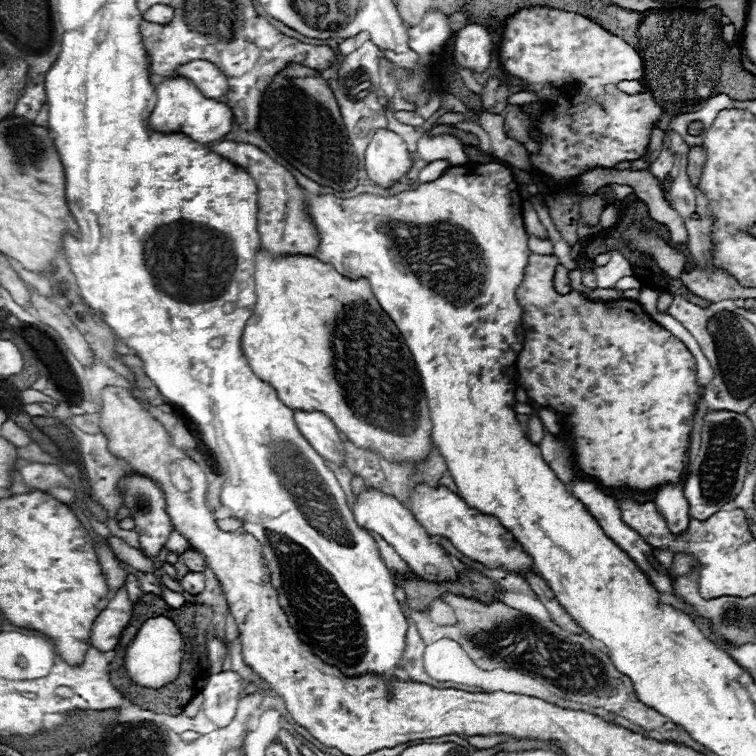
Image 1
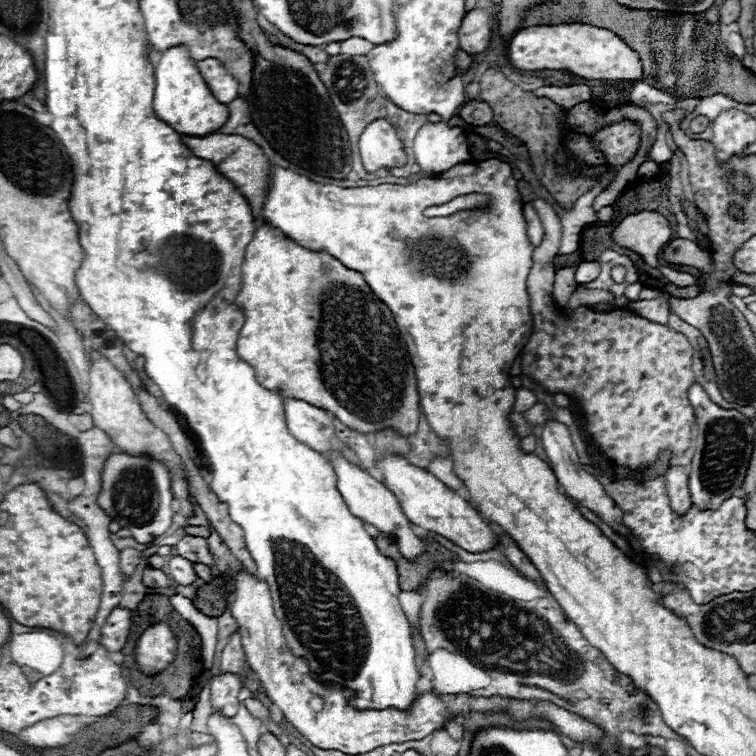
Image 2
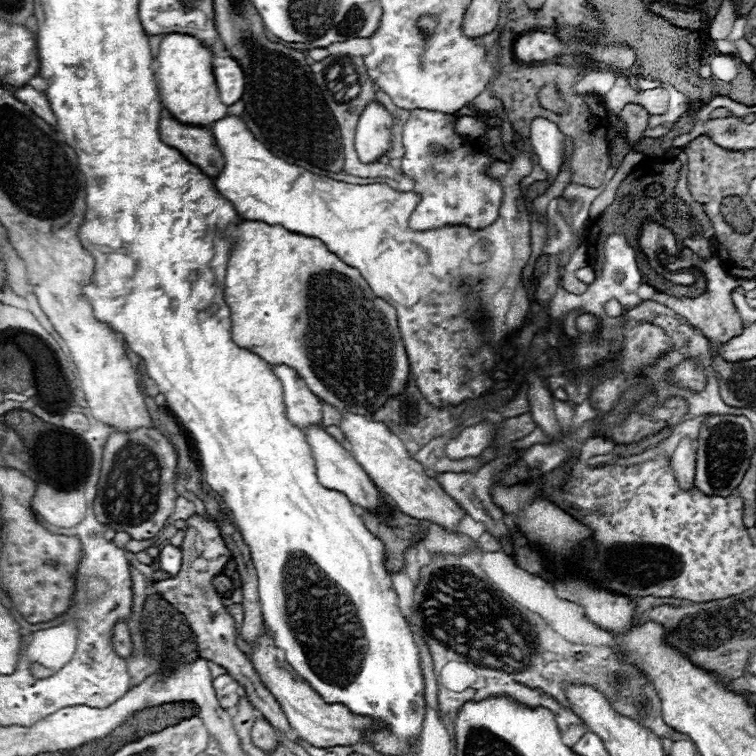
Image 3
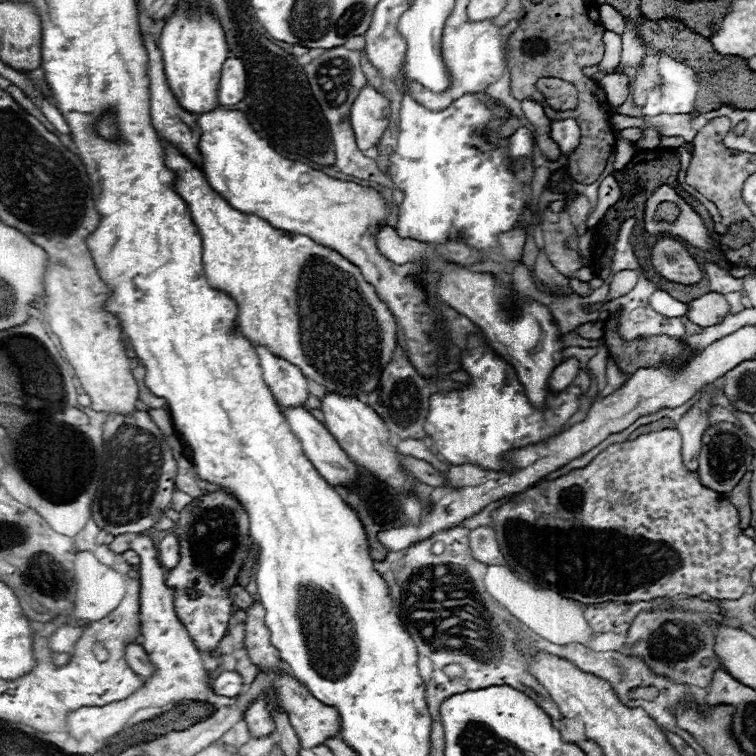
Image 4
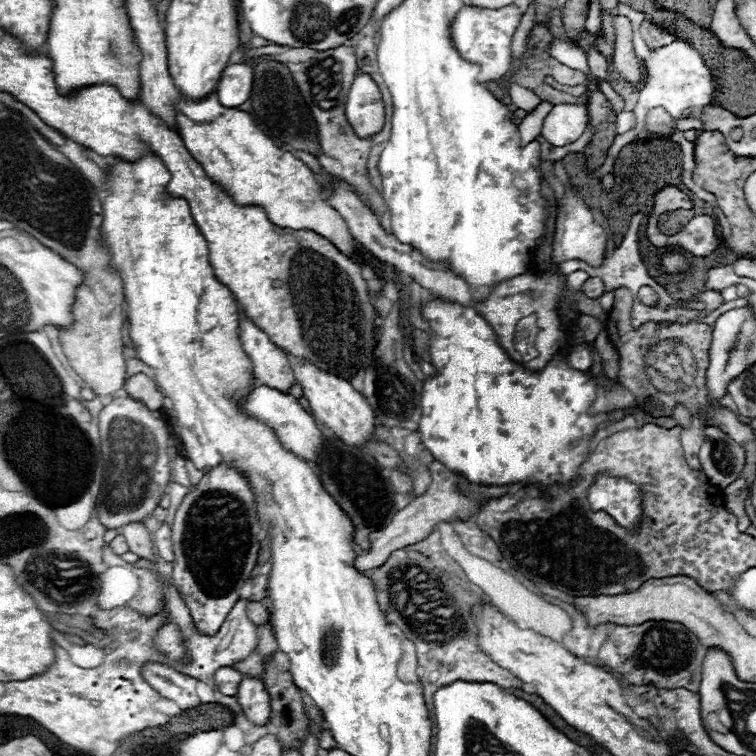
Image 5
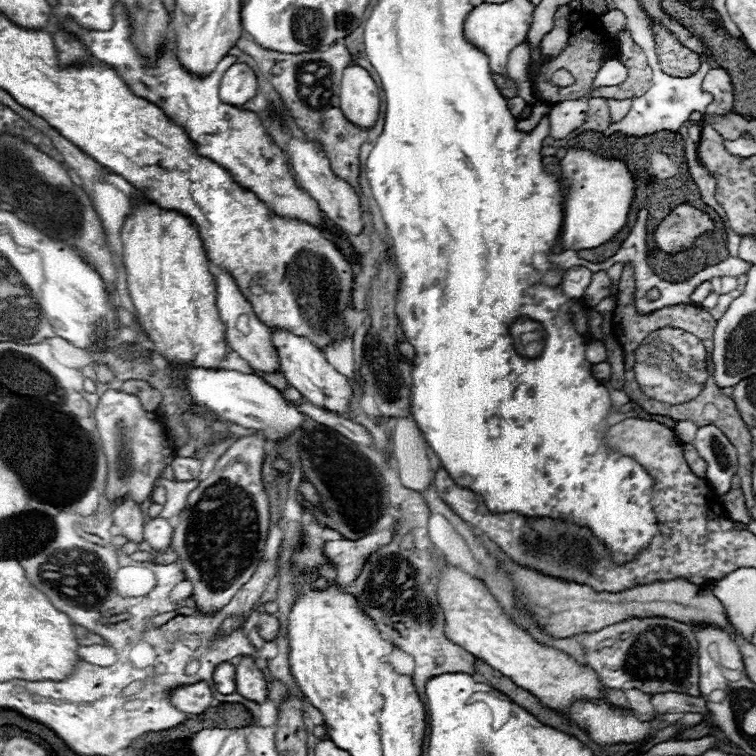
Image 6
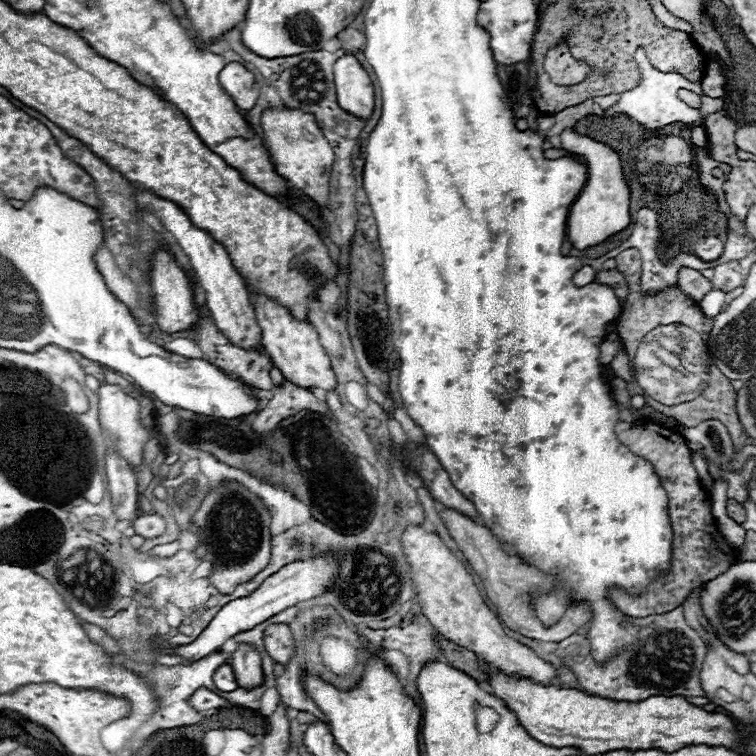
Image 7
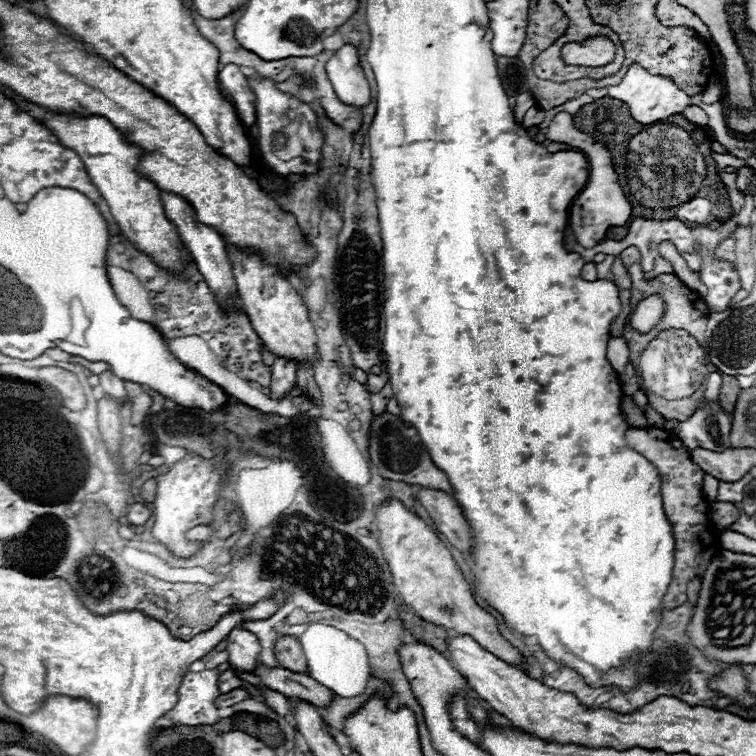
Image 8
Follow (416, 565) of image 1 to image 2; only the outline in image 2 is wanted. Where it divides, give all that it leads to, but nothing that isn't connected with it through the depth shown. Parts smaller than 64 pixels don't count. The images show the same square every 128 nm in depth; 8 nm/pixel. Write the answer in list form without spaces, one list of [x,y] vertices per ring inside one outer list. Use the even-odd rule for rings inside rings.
[[[332,450],[330,454],[334,454],[332,466],[334,466],[334,472],[336,472],[336,476],[338,476],[338,490],[342,492],[344,502],[348,504],[348,510],[350,510],[356,518],[360,518],[360,520],[376,526],[382,534],[392,536],[392,538],[396,540],[396,544],[398,544],[400,554],[402,554],[404,558],[408,558],[410,562],[414,562],[422,552],[426,552],[424,542],[414,534],[412,522],[410,522],[410,520],[406,518],[406,514],[402,512],[400,502],[396,500],[396,496],[394,496],[382,482],[374,480],[366,470],[362,470],[362,468],[358,468],[358,466],[350,464],[348,460],[344,460],[344,456],[342,456],[338,450]]]

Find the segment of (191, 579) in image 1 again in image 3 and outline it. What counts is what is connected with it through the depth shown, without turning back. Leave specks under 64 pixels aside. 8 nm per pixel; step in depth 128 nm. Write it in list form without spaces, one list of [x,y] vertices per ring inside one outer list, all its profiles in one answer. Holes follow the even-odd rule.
[[[166,544],[160,548],[160,556],[158,556],[158,566],[168,572],[170,576],[176,576],[182,568],[182,550],[172,546],[172,544]]]

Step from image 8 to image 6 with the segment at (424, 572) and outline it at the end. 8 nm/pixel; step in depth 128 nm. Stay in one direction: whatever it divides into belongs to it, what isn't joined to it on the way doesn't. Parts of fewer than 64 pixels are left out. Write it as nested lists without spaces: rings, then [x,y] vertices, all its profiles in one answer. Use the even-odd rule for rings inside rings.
[[[450,566],[442,572],[438,584],[438,602],[446,612],[446,636],[450,636],[454,644],[466,648],[494,670],[512,678],[520,688],[540,698],[544,706],[564,712],[578,700],[608,702],[604,696],[606,688],[600,684],[600,678],[592,668],[578,664],[574,658],[552,646],[540,644],[528,630],[516,626],[490,590],[482,582],[472,580],[460,568]]]

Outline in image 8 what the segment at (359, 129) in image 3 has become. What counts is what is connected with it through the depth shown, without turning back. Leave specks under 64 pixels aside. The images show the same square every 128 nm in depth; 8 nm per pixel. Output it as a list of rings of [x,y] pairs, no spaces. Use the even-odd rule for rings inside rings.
[[[344,44],[326,64],[328,78],[334,86],[336,96],[350,106],[368,106],[370,104],[370,84],[364,76],[364,70],[358,64],[356,46]]]

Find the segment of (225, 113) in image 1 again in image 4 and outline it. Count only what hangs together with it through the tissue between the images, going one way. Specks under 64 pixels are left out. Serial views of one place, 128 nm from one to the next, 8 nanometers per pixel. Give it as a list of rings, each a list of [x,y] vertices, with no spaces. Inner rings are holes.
[[[178,8],[178,12],[166,20],[164,30],[158,42],[162,50],[164,74],[168,88],[176,96],[178,104],[190,114],[204,114],[216,110],[218,104],[218,80],[224,60],[228,58],[228,44],[218,20],[202,8],[202,16],[196,18],[186,12],[186,8]]]

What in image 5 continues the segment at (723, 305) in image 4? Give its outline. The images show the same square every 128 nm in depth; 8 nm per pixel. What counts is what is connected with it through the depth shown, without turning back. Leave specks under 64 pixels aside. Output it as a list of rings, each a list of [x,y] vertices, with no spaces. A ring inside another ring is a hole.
[[[710,290],[710,294],[700,294],[700,302],[704,304],[704,312],[706,314],[710,314],[712,310],[716,310],[722,302],[724,302],[724,298],[722,298],[722,294],[720,292],[716,292],[716,290]]]

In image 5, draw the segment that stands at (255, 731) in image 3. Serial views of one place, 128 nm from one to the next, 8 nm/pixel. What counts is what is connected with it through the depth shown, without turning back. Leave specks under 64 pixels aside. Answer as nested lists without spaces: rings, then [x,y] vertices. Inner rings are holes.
[[[246,676],[236,694],[244,714],[252,724],[266,724],[270,720],[270,694],[266,692],[260,678]]]

